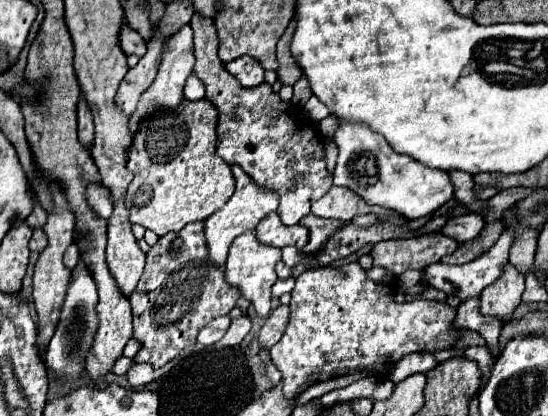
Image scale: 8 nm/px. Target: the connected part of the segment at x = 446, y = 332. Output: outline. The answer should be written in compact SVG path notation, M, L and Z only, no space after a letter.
M347 263L341 267L323 267L323 269L309 269L297 277L295 289L291 291L291 317L287 331L279 343L271 347L271 359L275 367L283 373L283 393L287 399L295 397L297 389L311 377L317 375L319 381L329 379L337 371L347 375L353 369L365 369L369 377L387 377L393 365L409 353L417 351L443 351L451 349L455 341L461 337L463 329L453 327L457 317L457 309L449 307L443 301L427 301L417 299L413 307L405 307L395 303L393 289L389 285L373 283L359 263Z

